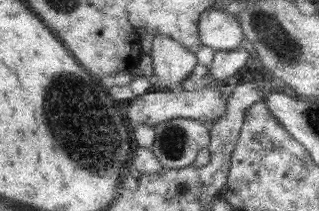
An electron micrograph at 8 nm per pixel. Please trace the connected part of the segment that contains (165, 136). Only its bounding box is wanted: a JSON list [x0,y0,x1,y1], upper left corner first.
[151,118,209,169]

